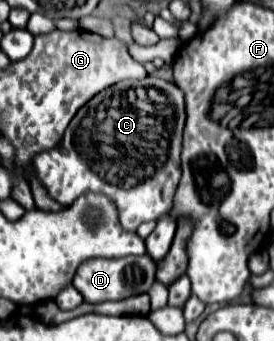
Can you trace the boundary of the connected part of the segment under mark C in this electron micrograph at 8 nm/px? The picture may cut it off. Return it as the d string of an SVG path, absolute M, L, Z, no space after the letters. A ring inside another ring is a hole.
M151 77L145 91L159 87L163 93L155 89L159 101L147 95L145 105L135 93L137 87L143 87L141 83L143 81L123 81L97 93L77 111L65 131L63 143L33 159L39 181L59 205L69 207L85 191L101 191L115 201L121 225L127 231L135 231L141 223L157 221L167 215L181 179L179 151L185 127L183 93L173 87L173 83ZM107 177L113 181L105 183Z

